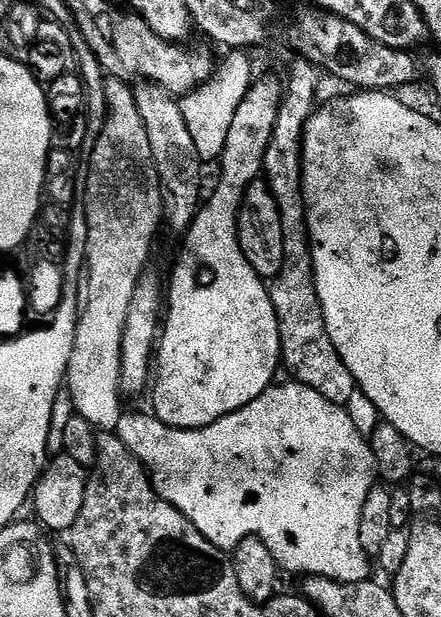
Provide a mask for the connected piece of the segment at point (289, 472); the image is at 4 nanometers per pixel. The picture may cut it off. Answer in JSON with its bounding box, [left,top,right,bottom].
[115,381,378,583]

